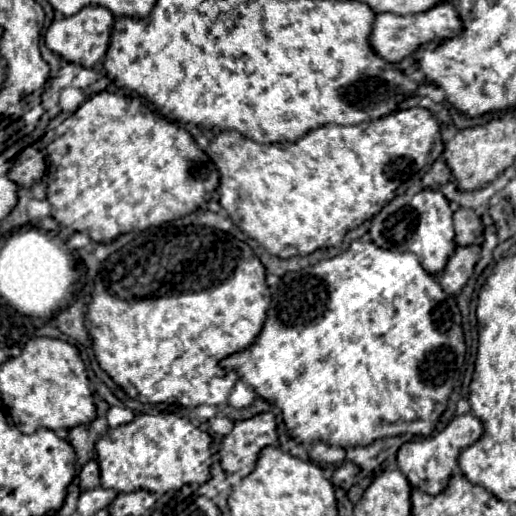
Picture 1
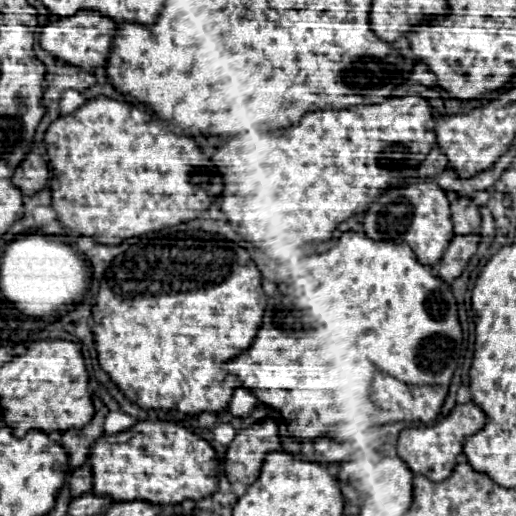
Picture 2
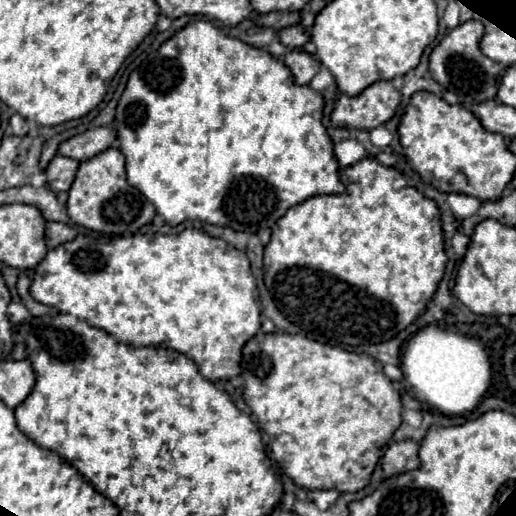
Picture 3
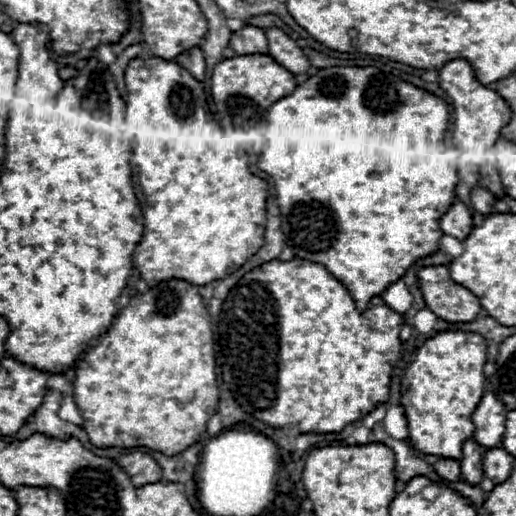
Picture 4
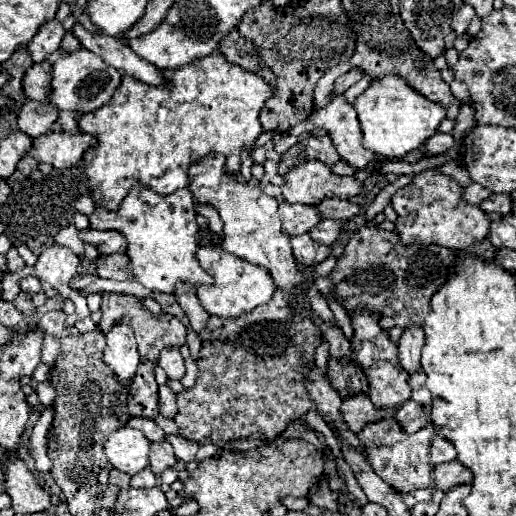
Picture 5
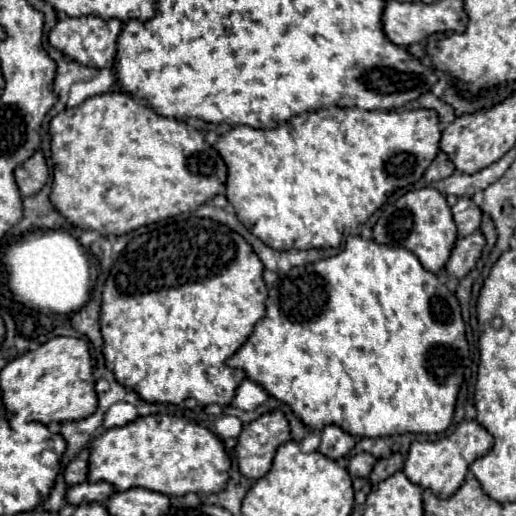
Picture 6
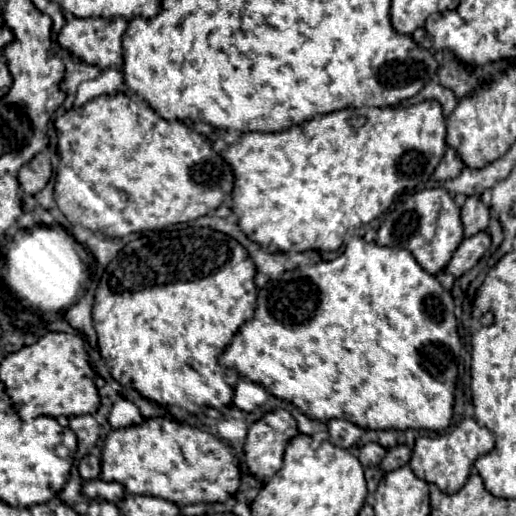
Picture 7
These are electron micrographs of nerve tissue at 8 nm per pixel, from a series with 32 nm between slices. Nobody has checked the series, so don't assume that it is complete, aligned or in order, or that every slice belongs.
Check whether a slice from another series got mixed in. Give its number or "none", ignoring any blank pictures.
5

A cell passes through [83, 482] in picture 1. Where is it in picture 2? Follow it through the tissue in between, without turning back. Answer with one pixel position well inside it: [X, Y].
[82, 482]

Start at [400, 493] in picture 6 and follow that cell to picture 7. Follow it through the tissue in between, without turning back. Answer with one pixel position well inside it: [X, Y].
[403, 499]

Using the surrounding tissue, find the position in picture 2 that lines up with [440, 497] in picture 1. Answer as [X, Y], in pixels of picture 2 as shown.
[443, 483]

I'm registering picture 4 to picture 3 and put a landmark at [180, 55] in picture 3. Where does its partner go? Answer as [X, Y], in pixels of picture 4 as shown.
[406, 105]

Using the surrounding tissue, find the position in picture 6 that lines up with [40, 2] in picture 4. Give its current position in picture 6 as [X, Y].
[485, 21]

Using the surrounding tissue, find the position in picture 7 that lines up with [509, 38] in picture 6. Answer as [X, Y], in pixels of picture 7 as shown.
[499, 16]

